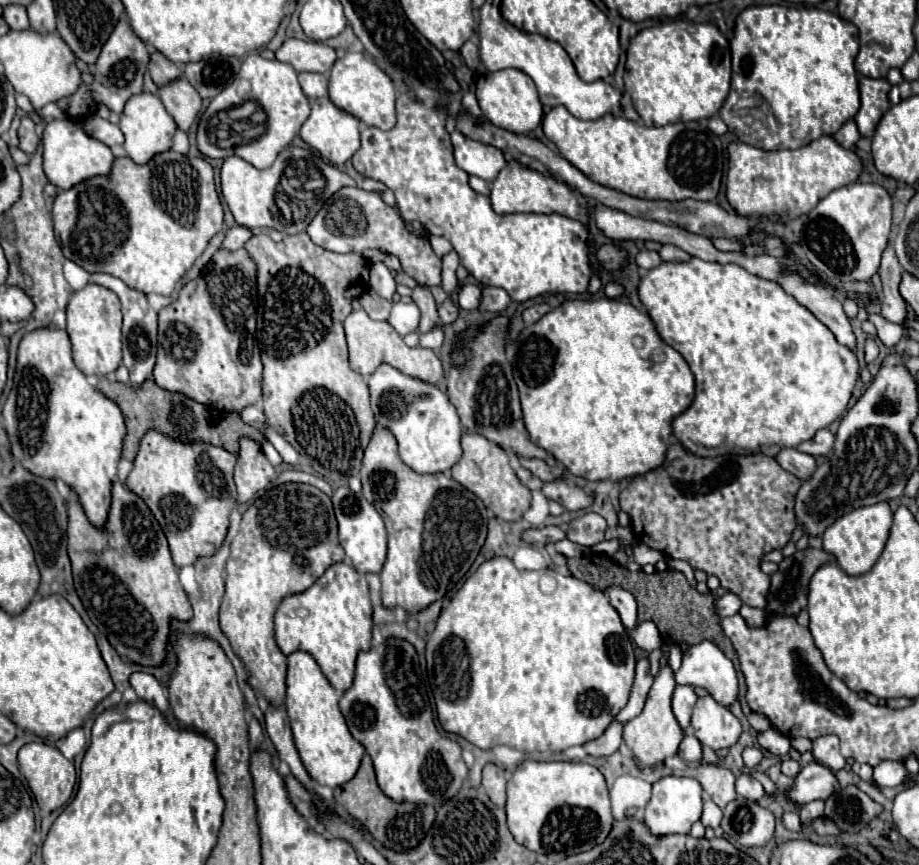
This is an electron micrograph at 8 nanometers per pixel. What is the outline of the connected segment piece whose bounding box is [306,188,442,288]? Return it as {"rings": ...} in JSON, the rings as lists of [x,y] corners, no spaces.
{"rings":[[[342,188],[322,206],[308,226],[308,236],[314,244],[330,252],[356,252],[362,254],[364,248],[376,248],[392,254],[400,260],[402,270],[414,278],[420,286],[432,288],[442,284],[442,260],[430,250],[430,242],[424,236],[414,236],[406,230],[400,214],[382,200],[380,192],[368,192],[362,188]]]}

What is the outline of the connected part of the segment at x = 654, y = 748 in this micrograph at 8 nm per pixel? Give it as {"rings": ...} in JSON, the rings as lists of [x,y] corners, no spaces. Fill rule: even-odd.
{"rings":[[[664,666],[664,668],[658,672],[658,676],[654,678],[654,684],[652,684],[652,688],[650,688],[650,692],[648,692],[646,706],[644,706],[642,714],[624,724],[624,742],[634,750],[636,760],[640,762],[640,768],[658,766],[658,764],[662,764],[664,758],[674,756],[674,754],[678,752],[680,740],[684,738],[684,732],[682,732],[678,720],[674,718],[672,706],[670,706],[674,686],[676,686],[676,682],[674,682],[674,672],[672,672],[672,668],[670,668],[670,666]]]}

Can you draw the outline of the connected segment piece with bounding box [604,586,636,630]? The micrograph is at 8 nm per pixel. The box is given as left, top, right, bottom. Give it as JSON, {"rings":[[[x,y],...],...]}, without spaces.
{"rings":[[[610,586],[604,590],[608,594],[608,600],[610,604],[616,608],[616,612],[620,614],[620,620],[622,624],[632,630],[636,628],[636,600],[634,596],[624,590],[624,588],[618,588],[618,586]]]}

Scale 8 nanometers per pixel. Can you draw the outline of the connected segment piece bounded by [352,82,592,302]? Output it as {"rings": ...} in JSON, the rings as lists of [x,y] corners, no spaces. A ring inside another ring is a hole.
{"rings":[[[402,82],[398,86],[396,112],[398,122],[392,130],[380,130],[374,126],[366,126],[362,134],[362,146],[352,156],[354,168],[366,178],[384,182],[390,190],[394,190],[398,212],[406,222],[418,220],[424,224],[428,234],[444,236],[452,242],[454,250],[460,256],[462,266],[470,272],[470,276],[482,286],[498,286],[504,288],[512,300],[526,302],[540,294],[548,292],[570,292],[580,294],[588,288],[592,270],[588,264],[588,230],[584,224],[570,220],[560,214],[496,214],[490,206],[490,198],[474,192],[468,184],[468,174],[454,164],[450,134],[446,132],[446,106],[440,106],[442,94],[434,88],[426,88],[424,84],[412,86],[410,82]]]}

